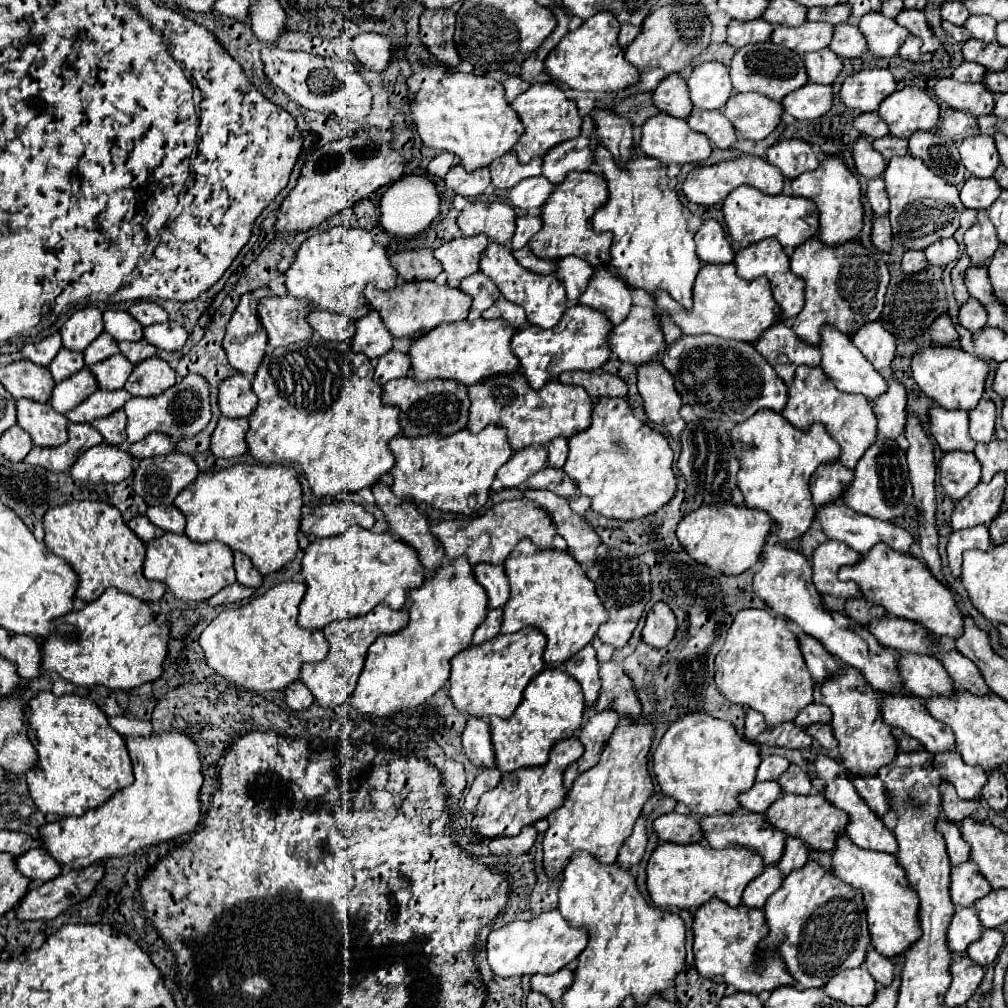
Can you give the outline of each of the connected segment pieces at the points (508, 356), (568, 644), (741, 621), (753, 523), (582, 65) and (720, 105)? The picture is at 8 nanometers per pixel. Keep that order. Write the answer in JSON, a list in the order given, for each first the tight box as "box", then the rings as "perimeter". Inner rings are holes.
[{"box":[408,319,518,385],"perimeter":[[[462,319],[460,323],[442,323],[436,331],[412,341],[408,357],[412,363],[412,379],[454,379],[464,385],[474,385],[486,377],[498,373],[512,373],[518,369],[518,359],[510,351],[510,339],[514,329],[510,329],[502,319]]]},{"box":[474,539,608,665],"perimeter":[[[522,539],[504,561],[504,567],[478,563],[474,565],[474,575],[486,589],[488,609],[504,607],[500,631],[516,633],[522,627],[538,627],[548,639],[544,661],[552,665],[564,663],[584,645],[588,645],[594,639],[600,623],[608,619],[608,613],[596,595],[594,583],[586,577],[576,559],[568,555],[568,549],[538,549],[532,539]]]},{"box":[714,609,832,727],"perimeter":[[[766,609],[738,611],[714,665],[720,693],[732,703],[748,705],[760,711],[770,727],[784,721],[794,721],[800,727],[830,723],[832,713],[828,707],[822,703],[812,703],[814,681],[806,669],[798,637],[788,629],[788,621],[784,617],[770,615]]]},{"box":[676,503,772,575],"perimeter":[[[702,503],[698,509],[690,511],[678,523],[676,535],[686,549],[686,553],[724,575],[738,575],[760,561],[760,551],[764,549],[766,537],[772,529],[772,519],[764,511],[736,507],[732,503]]]},{"box":[544,11,638,91],"perimeter":[[[600,11],[586,19],[578,29],[570,31],[562,37],[562,41],[550,51],[544,65],[550,77],[558,83],[568,85],[578,91],[620,91],[638,81],[636,67],[624,59],[624,51],[618,47],[618,31],[620,23],[612,15],[612,11]]]},{"box":[688,61,732,109],"perimeter":[[[704,61],[688,71],[688,89],[694,107],[698,109],[724,109],[732,95],[728,67],[720,61]]]}]

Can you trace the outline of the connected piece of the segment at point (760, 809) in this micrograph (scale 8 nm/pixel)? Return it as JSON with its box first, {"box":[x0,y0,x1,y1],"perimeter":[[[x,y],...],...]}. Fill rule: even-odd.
{"box":[738,781,782,813],"perimeter":[[[768,781],[768,783],[754,783],[748,791],[742,791],[738,795],[738,803],[744,811],[752,811],[752,813],[764,813],[778,797],[782,795],[780,787],[776,781]]]}

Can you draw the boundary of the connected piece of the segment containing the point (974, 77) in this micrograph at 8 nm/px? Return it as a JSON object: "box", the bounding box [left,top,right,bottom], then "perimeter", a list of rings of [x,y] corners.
{"box":[952,61,984,81],"perimeter":[[[962,61],[952,77],[956,77],[958,81],[982,81],[982,75],[984,75],[984,67],[980,67],[980,63],[968,63],[968,61]]]}

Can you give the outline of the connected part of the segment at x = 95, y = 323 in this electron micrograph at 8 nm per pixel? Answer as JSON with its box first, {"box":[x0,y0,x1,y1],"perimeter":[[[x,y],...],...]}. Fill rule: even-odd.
{"box":[60,307,102,351],"perimeter":[[[96,307],[80,309],[60,329],[62,345],[70,351],[84,351],[102,331],[102,313]]]}

